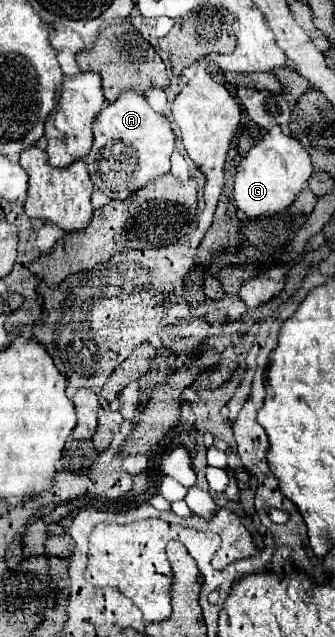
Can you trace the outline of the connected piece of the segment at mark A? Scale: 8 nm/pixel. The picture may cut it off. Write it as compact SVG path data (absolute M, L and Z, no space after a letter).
M124 90L114 102L100 110L92 128L94 146L86 156L86 166L94 188L102 190L108 198L124 200L130 196L130 192L136 192L170 170L174 132L170 122L152 110L144 94L136 90Z

